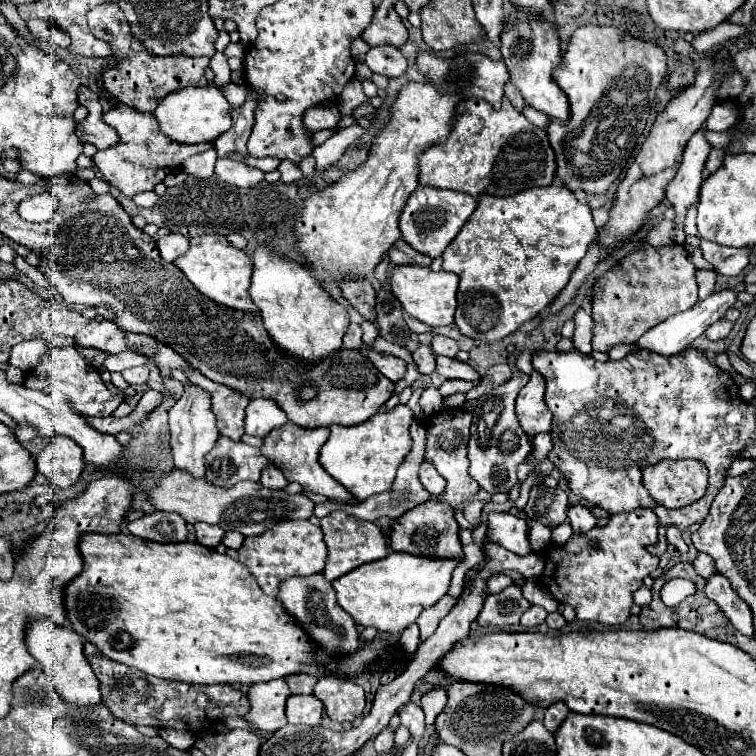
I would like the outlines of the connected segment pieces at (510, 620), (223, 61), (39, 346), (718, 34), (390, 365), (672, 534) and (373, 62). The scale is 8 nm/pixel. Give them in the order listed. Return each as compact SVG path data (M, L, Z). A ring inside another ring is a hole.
M511 584L499 594L491 594L485 598L483 608L477 616L479 626L513 626L519 624L521 614L531 604L523 598L521 588L517 584Z
M217 52L213 58L211 58L211 70L215 72L215 78L213 78L213 86L225 86L231 82L231 70L229 70L229 64L227 64L227 56Z
M41 338L29 340L29 342L19 342L17 346L13 346L9 362L27 374L39 362L39 356L43 356L45 350L47 350L47 342Z
M723 22L717 28L700 32L691 44L698 52L707 53L715 48L717 44L723 44L727 38L737 38L737 36L743 36L743 34L755 34L755 32L751 32L747 26L741 26L741 24Z
M369 352L369 360L377 366L377 370L387 376L391 382L397 382L405 376L407 370L407 362L393 356L393 354L381 354L381 352Z
M669 526L669 528L667 528L667 542L673 544L679 552L683 552L683 554L687 552L687 544L685 544L683 538L681 538L681 530L677 530L675 526Z
M375 46L367 52L365 64L371 68L371 72L381 76L401 76L407 70L407 60L395 46Z

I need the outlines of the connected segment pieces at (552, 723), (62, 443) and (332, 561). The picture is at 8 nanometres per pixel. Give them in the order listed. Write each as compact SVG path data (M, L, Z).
M557 700L557 702L551 704L549 708L545 708L543 722L545 722L547 730L549 730L549 732L555 732L555 730L561 726L561 722L565 720L567 712L569 712L569 708L567 708L565 702L561 702L561 700Z
M55 436L37 456L37 471L57 488L69 488L85 472L83 452L67 436Z
M335 510L327 516L321 518L321 530L323 530L323 536L325 536L325 544L327 544L327 560L325 560L325 568L323 568L323 576L327 582L333 582L337 580L339 576L351 572L353 568L361 566L361 564L367 564L367 562L373 562L373 560L381 560L389 554L389 548L387 548L387 542L381 534L381 530L373 524L373 522L365 522L365 520L359 520L343 510Z

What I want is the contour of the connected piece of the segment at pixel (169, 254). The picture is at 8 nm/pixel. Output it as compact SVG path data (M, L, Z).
M169 234L169 236L161 238L161 240L157 240L157 248L159 248L161 258L165 262L173 262L175 258L179 258L179 256L183 256L187 252L189 238L179 236L179 234Z

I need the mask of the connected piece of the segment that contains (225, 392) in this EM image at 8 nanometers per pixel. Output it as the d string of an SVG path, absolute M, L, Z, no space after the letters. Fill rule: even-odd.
M191 370L185 374L193 384L201 386L203 390L207 390L211 394L211 408L213 408L213 414L217 416L219 432L231 440L239 440L245 432L243 416L245 416L249 398L241 392L235 392L233 388L227 388L227 386L207 380L205 376L201 376L199 370Z

